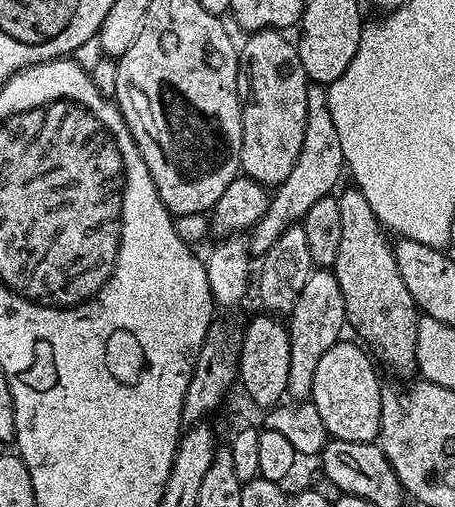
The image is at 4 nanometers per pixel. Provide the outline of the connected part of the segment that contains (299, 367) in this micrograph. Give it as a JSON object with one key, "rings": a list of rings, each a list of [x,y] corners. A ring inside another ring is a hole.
{"rings":[[[319,268],[311,271],[308,282],[304,284],[304,289],[288,317],[290,358],[286,392],[291,401],[304,402],[311,397],[316,367],[325,351],[338,342],[346,323],[344,296],[333,271]]]}

